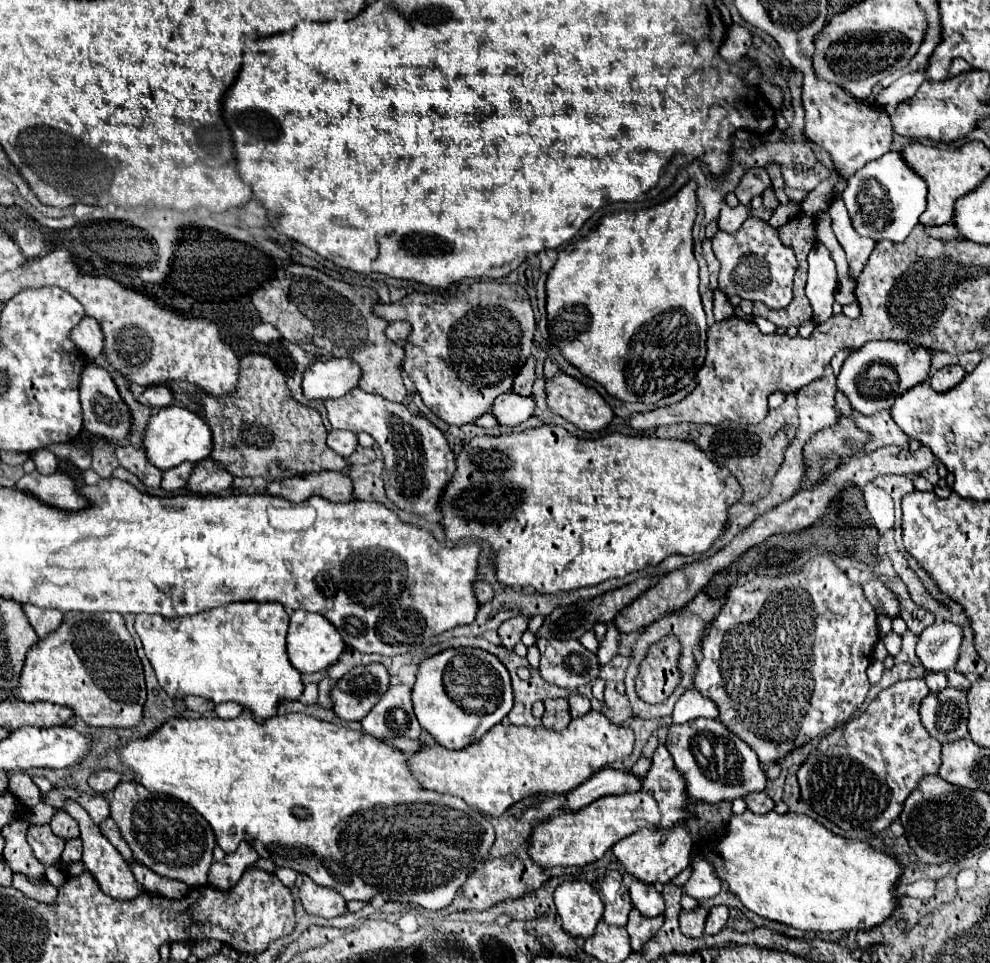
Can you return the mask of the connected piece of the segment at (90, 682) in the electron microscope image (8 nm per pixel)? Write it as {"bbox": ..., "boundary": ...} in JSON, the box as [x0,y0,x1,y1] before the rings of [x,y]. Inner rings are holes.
{"bbox":[9,612,147,728],"boundary":[[[67,612],[63,618],[63,624],[59,626],[59,630],[55,630],[53,634],[49,634],[47,638],[43,638],[39,644],[35,644],[29,652],[27,652],[27,660],[23,666],[23,676],[21,676],[21,684],[19,690],[15,692],[15,696],[9,694],[9,698],[19,698],[25,702],[37,702],[37,700],[45,700],[45,702],[53,702],[59,706],[67,706],[75,712],[75,716],[79,716],[87,726],[107,726],[107,728],[133,728],[143,720],[143,706],[147,700],[147,688],[145,688],[145,674],[143,674],[143,666],[141,660],[135,652],[135,644],[131,634],[127,632],[125,620],[121,614],[115,612],[99,612],[99,614],[89,614],[89,612]]]}

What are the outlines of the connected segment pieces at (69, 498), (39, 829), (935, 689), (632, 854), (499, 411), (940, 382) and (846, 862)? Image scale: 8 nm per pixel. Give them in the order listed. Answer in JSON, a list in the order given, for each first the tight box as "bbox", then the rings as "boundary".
[{"bbox":[17,470,87,510],"boundary":[[[57,470],[51,476],[43,476],[39,472],[25,474],[17,482],[17,488],[27,494],[35,494],[43,502],[49,502],[53,508],[79,510],[79,508],[87,506],[87,500],[83,496],[79,496],[75,482],[63,470]]]},{"bbox":[27,824,65,866],"boundary":[[[47,824],[45,826],[29,826],[27,842],[31,844],[37,860],[47,866],[53,864],[61,856],[63,844],[65,844],[65,842],[59,842],[59,838],[51,832],[51,828]]]},{"bbox":[925,672,947,694],"boundary":[[[925,672],[925,680],[927,680],[927,686],[933,694],[939,694],[941,690],[947,688],[945,672]]]},{"bbox":[613,826,693,884],"boundary":[[[675,826],[671,830],[639,830],[619,844],[613,846],[613,854],[623,864],[625,872],[635,876],[645,884],[667,884],[671,882],[683,868],[689,866],[689,854],[693,848],[693,840],[683,826]]]},{"bbox":[491,392,535,426],"boundary":[[[505,392],[495,398],[495,404],[491,406],[491,414],[497,418],[497,424],[501,426],[519,426],[521,422],[529,420],[533,416],[535,404],[533,398],[523,398],[513,392]]]},{"bbox":[931,366,965,392],"boundary":[[[945,366],[941,370],[937,370],[933,376],[931,376],[931,386],[937,390],[937,392],[947,392],[951,388],[955,388],[963,378],[965,378],[965,370],[961,366]]]},{"bbox":[701,810,903,930],"boundary":[[[745,810],[743,814],[735,814],[731,818],[727,836],[703,846],[701,854],[711,860],[717,876],[729,882],[729,890],[739,896],[745,908],[767,920],[775,920],[799,930],[871,930],[889,920],[899,906],[897,882],[903,874],[903,868],[895,856],[873,848],[869,842],[837,836],[817,820],[803,814],[767,812],[757,816]]]}]

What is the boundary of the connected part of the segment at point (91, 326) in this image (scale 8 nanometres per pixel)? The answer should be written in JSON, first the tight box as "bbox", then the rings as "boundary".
{"bbox":[71,316,103,358],"boundary":[[[85,316],[71,330],[71,340],[77,344],[77,348],[81,348],[91,358],[97,358],[103,354],[103,332],[99,328],[99,322],[95,322],[89,316]]]}

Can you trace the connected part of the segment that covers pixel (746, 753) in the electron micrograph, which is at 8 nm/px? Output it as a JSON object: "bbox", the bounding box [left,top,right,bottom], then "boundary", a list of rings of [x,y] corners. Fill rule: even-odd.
{"bbox":[667,718,767,802],"boundary":[[[697,718],[687,724],[673,724],[667,736],[677,770],[687,780],[687,792],[695,802],[723,802],[743,798],[751,792],[763,792],[767,776],[749,744],[731,734],[719,720]]]}

